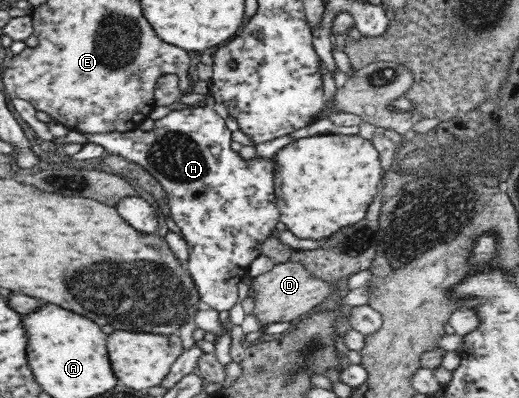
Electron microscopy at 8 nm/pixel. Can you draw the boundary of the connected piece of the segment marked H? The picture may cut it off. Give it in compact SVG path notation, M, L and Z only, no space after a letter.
M207 94L205 99L206 103L204 106L188 106L184 109L170 110L168 106L157 106L155 107L149 117L154 120L153 130L149 132L143 132L140 129L131 130L129 132L111 132L109 134L84 134L85 138L89 143L101 145L105 148L105 151L115 154L117 156L122 156L123 159L131 161L138 165L141 165L145 171L148 171L159 183L162 184L164 190L167 192L167 197L169 200L169 206L171 207L171 217L174 222L179 226L182 236L187 241L187 247L189 247L189 260L187 260L186 269L192 276L193 281L195 281L196 289L198 290L200 299L206 306L209 306L217 311L230 310L237 299L239 298L239 293L237 292L237 284L241 280L249 276L250 265L252 264L254 258L261 255L260 244L264 243L268 236L276 235L278 232L276 230L276 224L280 221L280 212L277 209L277 199L275 199L275 189L274 189L274 177L275 177L275 161L272 159L264 160L261 158L253 158L253 160L244 160L241 158L239 152L233 152L231 150L232 143L232 132L229 131L227 125L225 125L225 119L223 119L214 109L214 98Z

